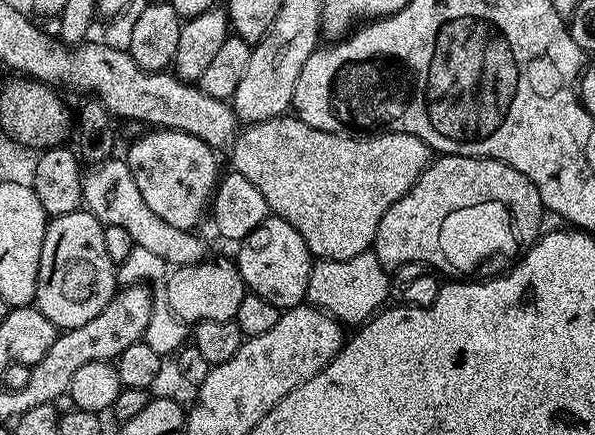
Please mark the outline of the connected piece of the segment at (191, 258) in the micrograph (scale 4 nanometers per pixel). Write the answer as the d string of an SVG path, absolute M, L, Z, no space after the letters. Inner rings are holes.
M113 155L106 161L95 162L89 168L92 170L83 174L80 182L83 208L93 213L103 226L123 227L130 234L133 245L146 247L153 255L158 255L165 266L193 265L205 260L204 241L199 232L170 227L166 219L158 219L158 215L150 211L146 199L142 199L142 191L138 191L138 183L134 183L127 160L120 158L119 161L118 157Z

